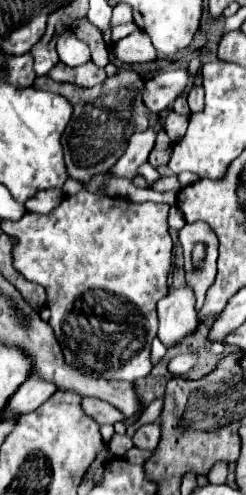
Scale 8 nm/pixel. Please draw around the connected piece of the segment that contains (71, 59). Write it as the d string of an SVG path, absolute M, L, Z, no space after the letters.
M64 31L58 39L56 51L60 55L60 61L70 67L78 67L90 61L90 49L84 41L80 41L72 31Z

